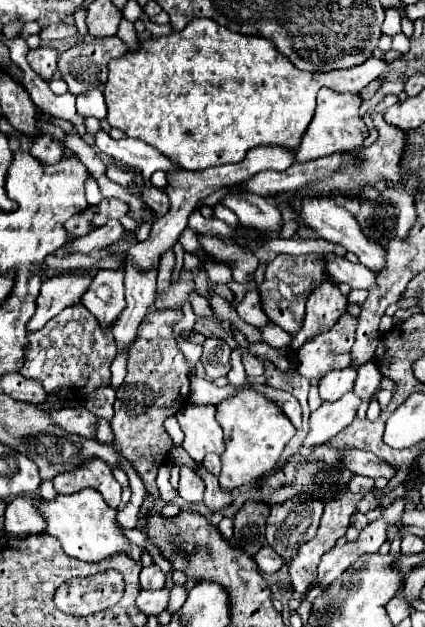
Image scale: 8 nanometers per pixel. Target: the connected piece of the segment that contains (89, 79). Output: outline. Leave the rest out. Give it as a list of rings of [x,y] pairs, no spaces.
[[[116,35],[92,41],[80,41],[58,57],[58,71],[68,83],[68,91],[80,95],[84,91],[102,87],[108,75],[108,61],[128,51]]]

